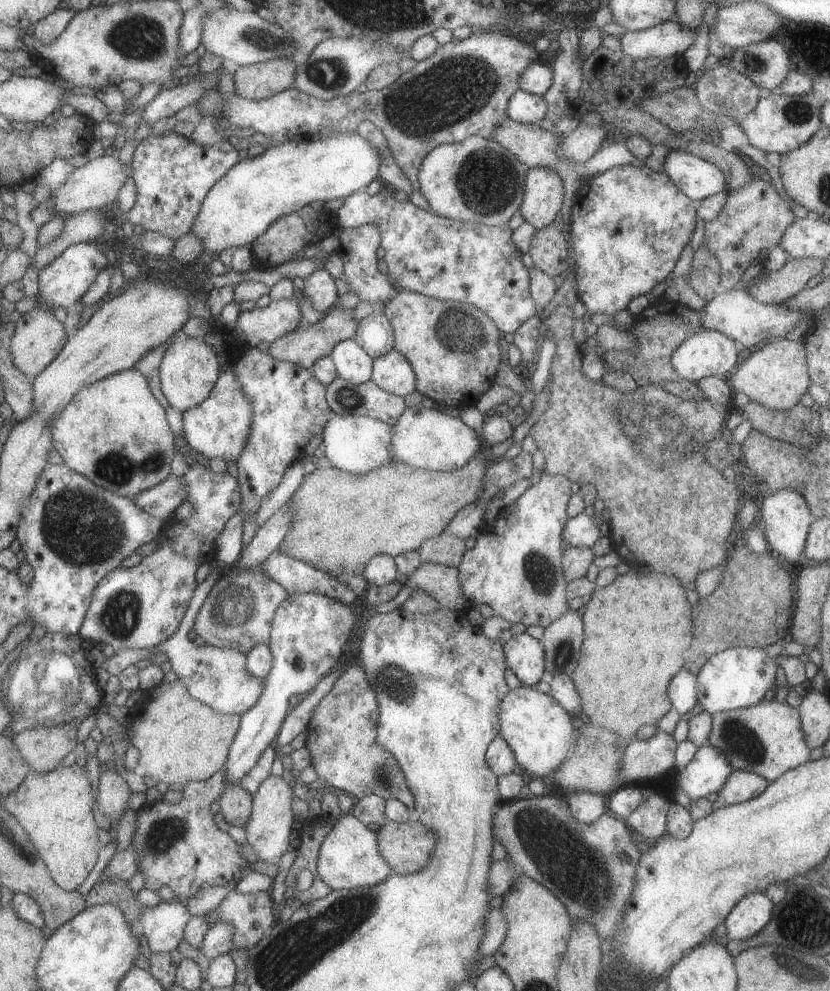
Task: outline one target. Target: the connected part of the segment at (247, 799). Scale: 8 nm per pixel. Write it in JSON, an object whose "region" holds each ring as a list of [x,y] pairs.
{"region":[[[227,783],[217,801],[224,820],[243,829],[251,812],[252,795],[240,785]]]}

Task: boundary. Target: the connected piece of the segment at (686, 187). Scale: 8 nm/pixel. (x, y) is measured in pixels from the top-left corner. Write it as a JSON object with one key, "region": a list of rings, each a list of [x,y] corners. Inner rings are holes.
{"region":[[[667,151],[662,170],[685,196],[696,203],[724,190],[724,174],[714,164],[685,151]]]}

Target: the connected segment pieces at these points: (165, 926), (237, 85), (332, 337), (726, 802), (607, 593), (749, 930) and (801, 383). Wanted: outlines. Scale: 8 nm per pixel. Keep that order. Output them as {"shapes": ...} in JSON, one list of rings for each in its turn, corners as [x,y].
{"shapes":[[[[175,900],[159,901],[154,906],[141,906],[140,914],[141,932],[145,936],[151,953],[169,953],[173,949],[176,949],[177,944],[182,940],[185,924],[187,924],[189,918],[195,917],[191,916],[183,903]]],[[[289,57],[239,65],[232,74],[235,92],[253,101],[268,99],[294,86],[295,69],[296,64]]],[[[334,308],[330,313],[321,317],[316,323],[299,322],[291,332],[276,338],[267,353],[274,359],[289,361],[301,368],[309,369],[321,357],[326,357],[333,347],[342,340],[351,339],[356,334],[358,320],[353,318],[353,309]]],[[[733,771],[725,781],[723,788],[718,792],[712,808],[734,805],[751,800],[761,794],[768,785],[768,780],[749,771]]],[[[631,567],[606,586],[596,586],[586,604],[587,609],[582,615],[584,637],[571,680],[581,699],[580,716],[593,725],[613,731],[620,745],[630,742],[640,726],[656,726],[672,707],[667,696],[668,684],[684,666],[693,640],[691,606],[685,596],[685,590],[675,575],[655,571],[639,573]]],[[[747,893],[725,917],[726,936],[724,940],[745,940],[757,934],[771,918],[773,903],[763,893]]],[[[785,338],[765,342],[762,348],[751,353],[735,373],[726,379],[732,390],[743,392],[750,401],[774,411],[786,411],[795,406],[811,383],[804,346],[799,341],[788,341]]]]}

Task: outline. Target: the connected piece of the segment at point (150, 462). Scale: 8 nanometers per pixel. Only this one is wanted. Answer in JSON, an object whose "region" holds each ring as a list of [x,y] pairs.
{"region":[[[133,367],[81,387],[52,422],[51,434],[52,448],[60,455],[61,462],[98,487],[132,499],[170,475],[169,464],[176,452],[164,408],[152,395],[147,379]]]}

